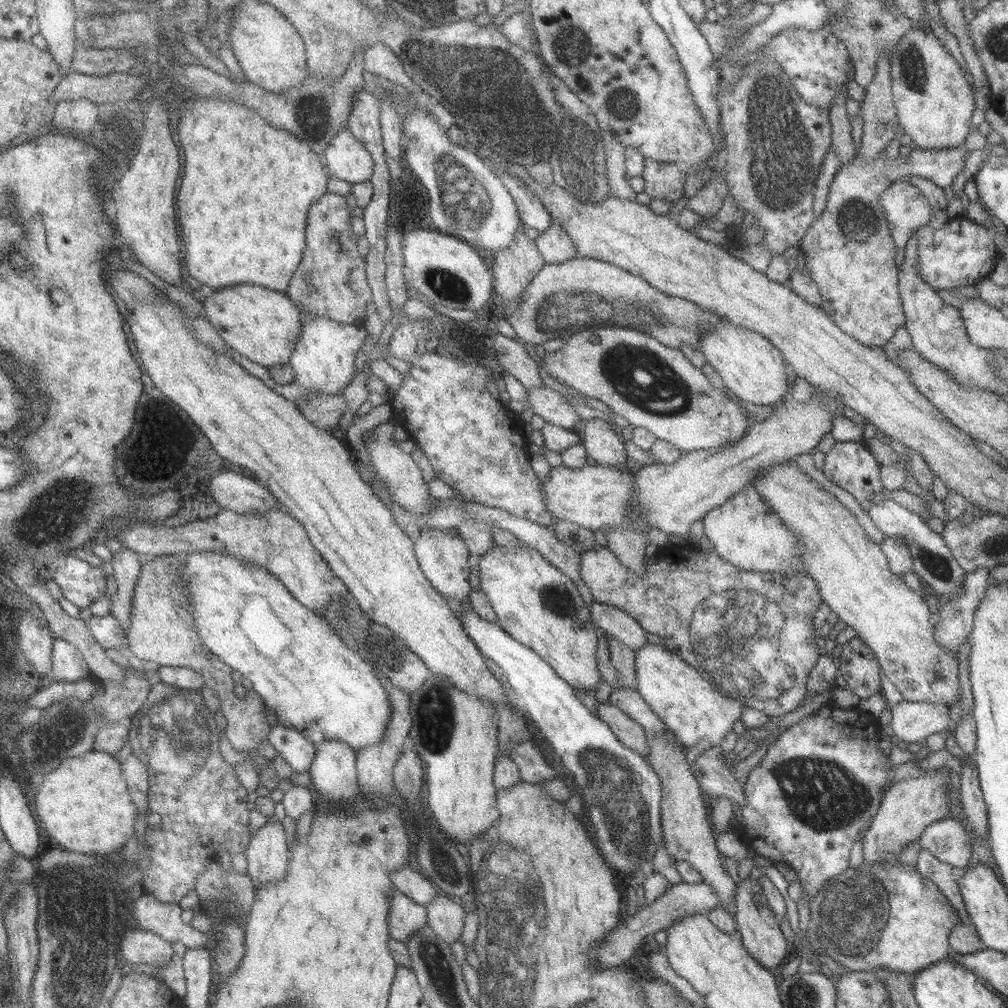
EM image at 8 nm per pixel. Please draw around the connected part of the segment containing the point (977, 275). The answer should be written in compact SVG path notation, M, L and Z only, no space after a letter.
M961 216L949 218L940 229L921 226L915 235L919 244L918 266L922 280L936 292L944 290L952 294L956 289L976 286L982 279L988 278L1000 256L988 229Z

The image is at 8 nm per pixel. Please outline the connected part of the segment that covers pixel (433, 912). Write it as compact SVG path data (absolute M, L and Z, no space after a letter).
M436 895L425 907L427 924L434 932L449 945L458 941L467 914L461 901L451 900L450 896Z

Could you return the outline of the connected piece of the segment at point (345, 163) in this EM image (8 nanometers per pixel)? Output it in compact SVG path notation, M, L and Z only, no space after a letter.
M348 128L334 135L325 156L330 174L352 184L370 180L375 172L370 151Z

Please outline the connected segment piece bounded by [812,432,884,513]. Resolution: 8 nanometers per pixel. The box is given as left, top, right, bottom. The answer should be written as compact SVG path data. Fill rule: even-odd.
M828 432L822 437L818 446L812 450L812 453L819 451L826 454L826 478L834 482L836 486L850 492L863 510L868 513L872 498L884 490L884 485L881 481L881 464L871 454L865 441L837 442L832 433Z

